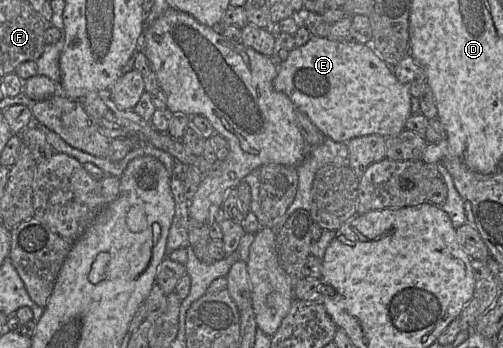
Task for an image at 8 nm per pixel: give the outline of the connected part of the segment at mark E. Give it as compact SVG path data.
M312 36L309 41L301 46L295 47L290 51L286 60L282 61L278 68L278 74L273 81L273 87L276 91L286 94L297 110L305 113L311 122L328 138L335 142L347 143L353 138L366 135L379 135L384 138L396 136L405 129L405 123L412 114L411 111L411 94L408 86L400 83L394 74L394 67L389 66L379 55L368 45L356 41L340 42L329 40L327 38Z

